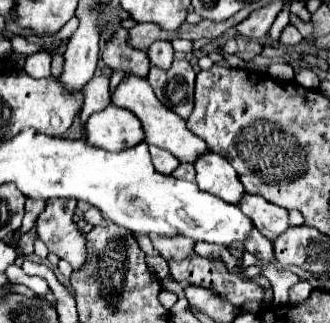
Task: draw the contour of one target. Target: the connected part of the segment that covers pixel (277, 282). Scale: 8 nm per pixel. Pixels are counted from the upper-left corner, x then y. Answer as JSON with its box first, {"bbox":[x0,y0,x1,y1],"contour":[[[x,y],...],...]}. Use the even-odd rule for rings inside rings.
{"bbox":[260,263,306,305],"contour":[[[260,263],[260,267],[264,269],[264,277],[268,277],[272,289],[274,289],[272,305],[286,305],[292,285],[300,283],[302,279],[306,279],[306,277],[298,277],[292,271],[278,271],[274,263]]]}

